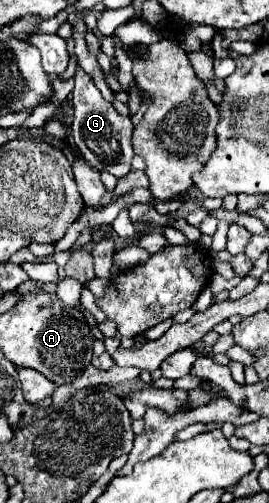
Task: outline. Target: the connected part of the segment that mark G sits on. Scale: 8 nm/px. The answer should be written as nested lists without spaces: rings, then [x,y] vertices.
[[[79,65],[75,69],[75,89],[73,89],[73,125],[71,125],[71,137],[77,147],[77,151],[85,157],[85,161],[99,169],[109,171],[111,175],[125,177],[129,173],[129,165],[133,159],[133,147],[131,147],[131,133],[133,125],[127,115],[119,115],[109,101],[105,101],[99,93],[99,89],[93,85],[91,75],[87,75]]]

